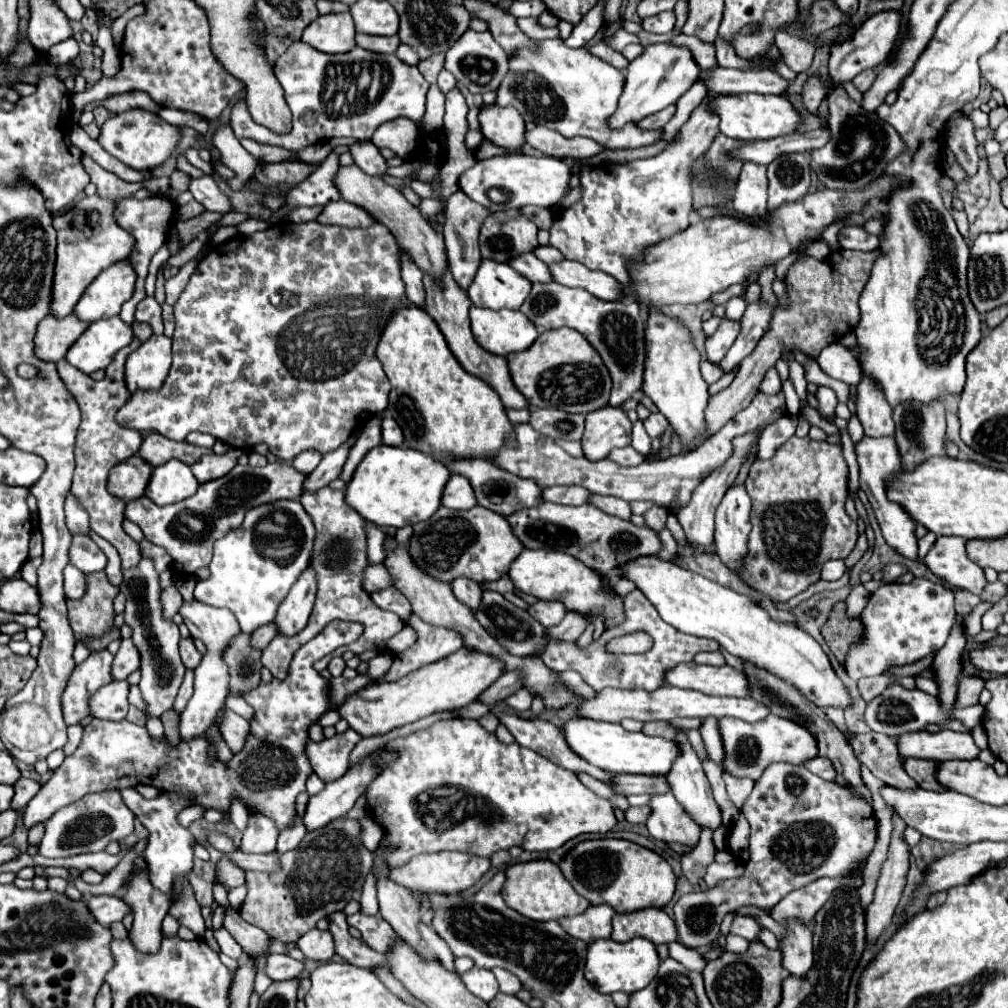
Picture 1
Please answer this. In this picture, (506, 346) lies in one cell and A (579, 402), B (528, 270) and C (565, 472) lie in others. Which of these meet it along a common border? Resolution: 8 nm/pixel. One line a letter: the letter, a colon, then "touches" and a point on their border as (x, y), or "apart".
A: touches (525, 348)
B: apart
C: apart

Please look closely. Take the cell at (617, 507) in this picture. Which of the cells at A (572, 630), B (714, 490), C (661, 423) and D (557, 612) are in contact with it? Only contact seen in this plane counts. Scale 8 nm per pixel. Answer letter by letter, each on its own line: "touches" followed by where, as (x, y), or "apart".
A: apart
B: apart
C: apart
D: apart

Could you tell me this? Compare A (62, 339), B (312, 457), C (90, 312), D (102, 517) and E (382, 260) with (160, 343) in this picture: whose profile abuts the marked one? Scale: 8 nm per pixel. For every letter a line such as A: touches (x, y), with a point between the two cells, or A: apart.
A: apart
B: apart
C: apart
D: touches (124, 368)
E: touches (169, 368)

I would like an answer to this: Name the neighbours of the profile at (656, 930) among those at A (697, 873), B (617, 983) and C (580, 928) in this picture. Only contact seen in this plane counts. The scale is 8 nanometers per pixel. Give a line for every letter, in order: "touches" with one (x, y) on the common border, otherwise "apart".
A: apart
B: touches (634, 938)
C: touches (611, 926)

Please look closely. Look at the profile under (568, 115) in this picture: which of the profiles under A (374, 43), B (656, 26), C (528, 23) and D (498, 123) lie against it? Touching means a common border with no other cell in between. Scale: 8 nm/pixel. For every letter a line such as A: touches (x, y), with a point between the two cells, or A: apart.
A: apart
B: apart
C: touches (546, 38)
D: touches (514, 108)

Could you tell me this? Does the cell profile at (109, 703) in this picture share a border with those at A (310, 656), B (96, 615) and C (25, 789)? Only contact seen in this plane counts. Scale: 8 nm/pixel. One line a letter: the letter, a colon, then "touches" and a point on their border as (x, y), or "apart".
A: touches (108, 719)
B: apart
C: apart

